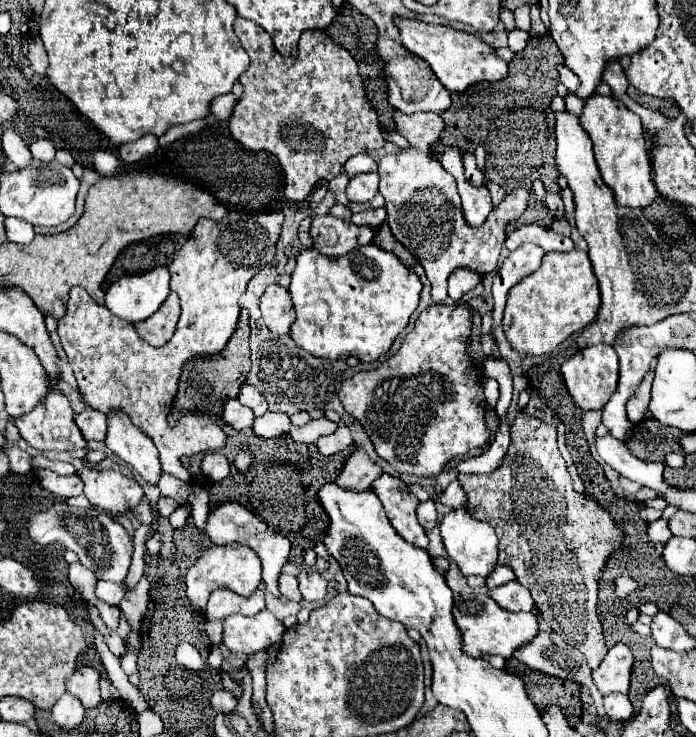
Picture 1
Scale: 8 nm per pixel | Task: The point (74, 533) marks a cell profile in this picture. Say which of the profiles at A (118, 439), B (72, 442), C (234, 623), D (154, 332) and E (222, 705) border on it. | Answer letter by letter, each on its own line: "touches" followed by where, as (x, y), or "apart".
A: apart
B: apart
C: apart
D: apart
E: apart

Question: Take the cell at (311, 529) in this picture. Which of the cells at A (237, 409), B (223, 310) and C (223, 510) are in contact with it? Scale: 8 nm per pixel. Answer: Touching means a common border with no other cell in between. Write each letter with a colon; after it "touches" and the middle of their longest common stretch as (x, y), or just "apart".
A: touches (234, 428)
B: touches (225, 436)
C: touches (262, 518)

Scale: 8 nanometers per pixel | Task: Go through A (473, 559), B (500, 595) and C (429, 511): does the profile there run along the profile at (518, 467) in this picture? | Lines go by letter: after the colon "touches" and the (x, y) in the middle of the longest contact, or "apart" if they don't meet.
A: touches (488, 524)
B: touches (529, 591)
C: apart

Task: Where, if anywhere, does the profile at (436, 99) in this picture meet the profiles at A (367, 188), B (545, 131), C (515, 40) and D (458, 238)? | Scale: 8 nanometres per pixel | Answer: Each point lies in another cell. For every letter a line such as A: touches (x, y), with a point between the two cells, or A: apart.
A: apart
B: touches (448, 107)
C: apart
D: touches (429, 111)

